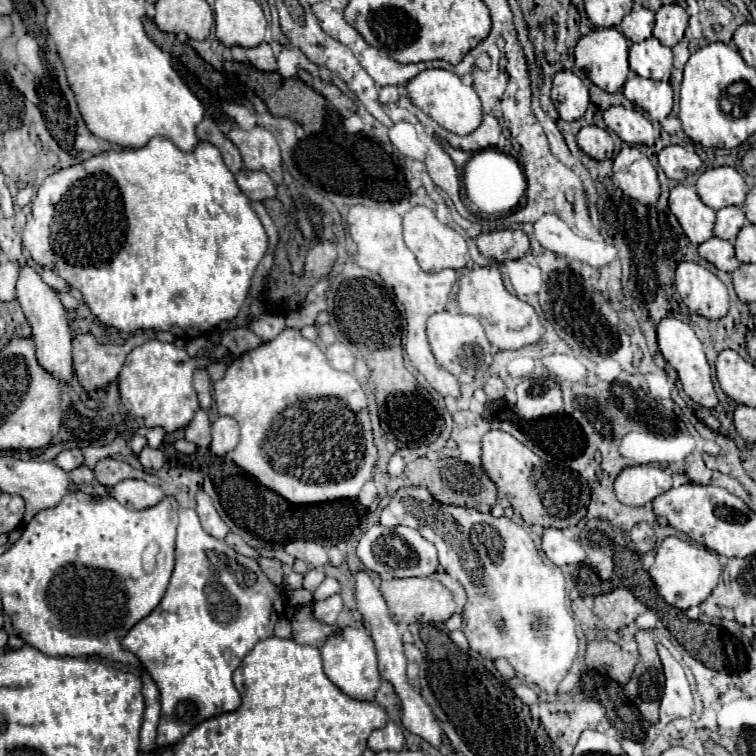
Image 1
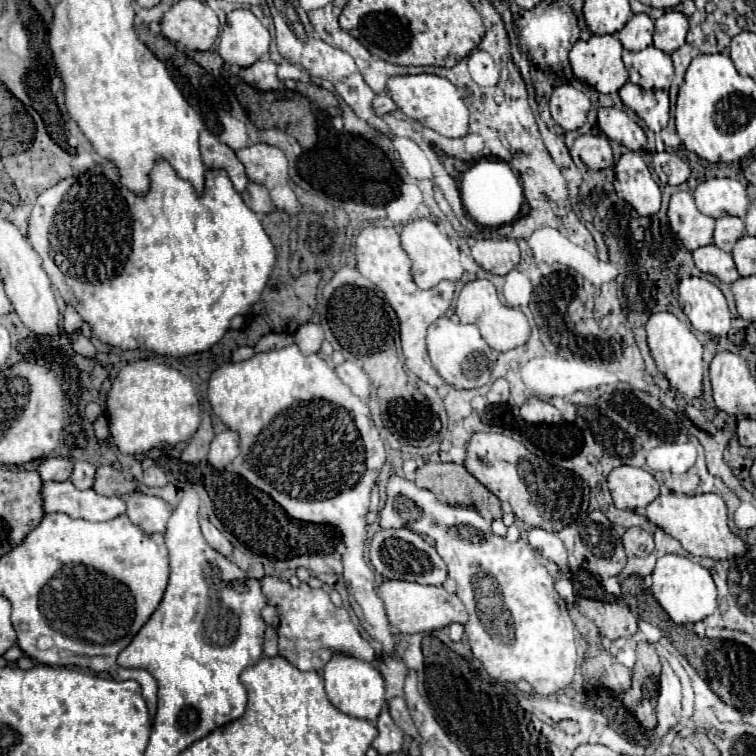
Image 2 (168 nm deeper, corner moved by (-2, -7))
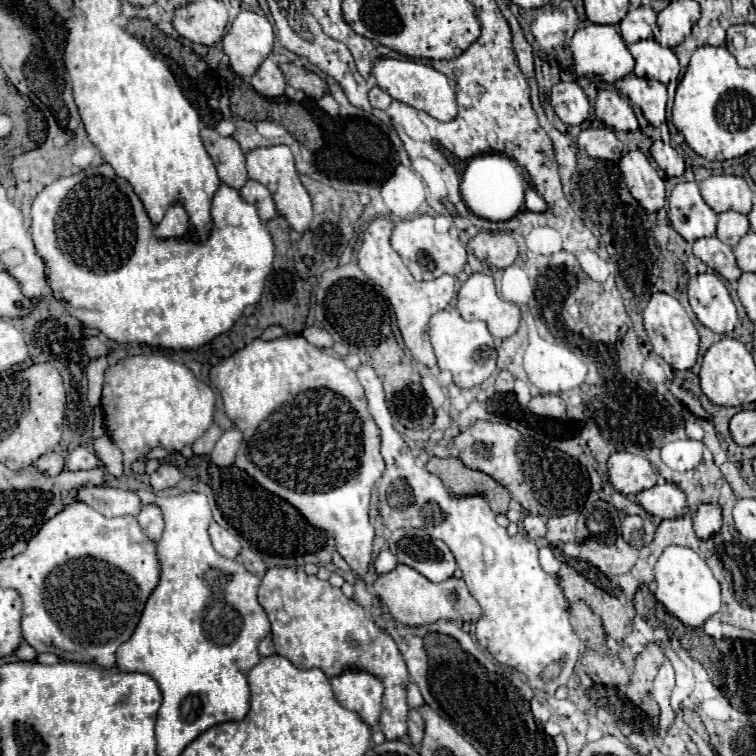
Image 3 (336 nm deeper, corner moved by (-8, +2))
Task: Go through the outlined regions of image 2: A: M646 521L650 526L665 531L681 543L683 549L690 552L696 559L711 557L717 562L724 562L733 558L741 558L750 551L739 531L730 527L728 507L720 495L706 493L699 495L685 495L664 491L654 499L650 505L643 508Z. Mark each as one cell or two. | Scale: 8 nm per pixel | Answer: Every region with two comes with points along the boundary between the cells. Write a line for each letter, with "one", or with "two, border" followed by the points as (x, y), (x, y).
A: one

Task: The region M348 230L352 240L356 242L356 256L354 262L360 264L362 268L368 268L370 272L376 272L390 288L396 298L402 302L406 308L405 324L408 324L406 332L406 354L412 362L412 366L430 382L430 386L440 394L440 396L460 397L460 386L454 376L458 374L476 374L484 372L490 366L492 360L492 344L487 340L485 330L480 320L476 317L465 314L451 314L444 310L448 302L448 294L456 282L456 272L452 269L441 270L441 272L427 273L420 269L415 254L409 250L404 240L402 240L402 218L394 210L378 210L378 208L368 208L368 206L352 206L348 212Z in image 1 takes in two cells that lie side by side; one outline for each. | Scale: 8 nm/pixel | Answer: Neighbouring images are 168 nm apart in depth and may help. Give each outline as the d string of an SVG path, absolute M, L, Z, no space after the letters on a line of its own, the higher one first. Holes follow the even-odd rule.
M352 206L348 212L348 230L352 240L356 242L356 256L354 262L362 268L368 268L370 272L376 272L390 288L396 298L406 308L405 324L408 324L406 332L406 354L412 362L412 366L430 382L430 386L440 396L460 397L460 386L453 374L442 368L436 357L432 354L430 343L427 340L427 320L434 313L444 310L448 302L448 294L456 282L456 272L452 269L441 272L427 273L420 269L415 254L409 250L402 240L402 218L394 210L378 210L368 206Z
M443 310L434 313L427 320L427 340L438 364L453 376L484 372L492 360L492 344L487 340L480 320L465 314L451 314Z

